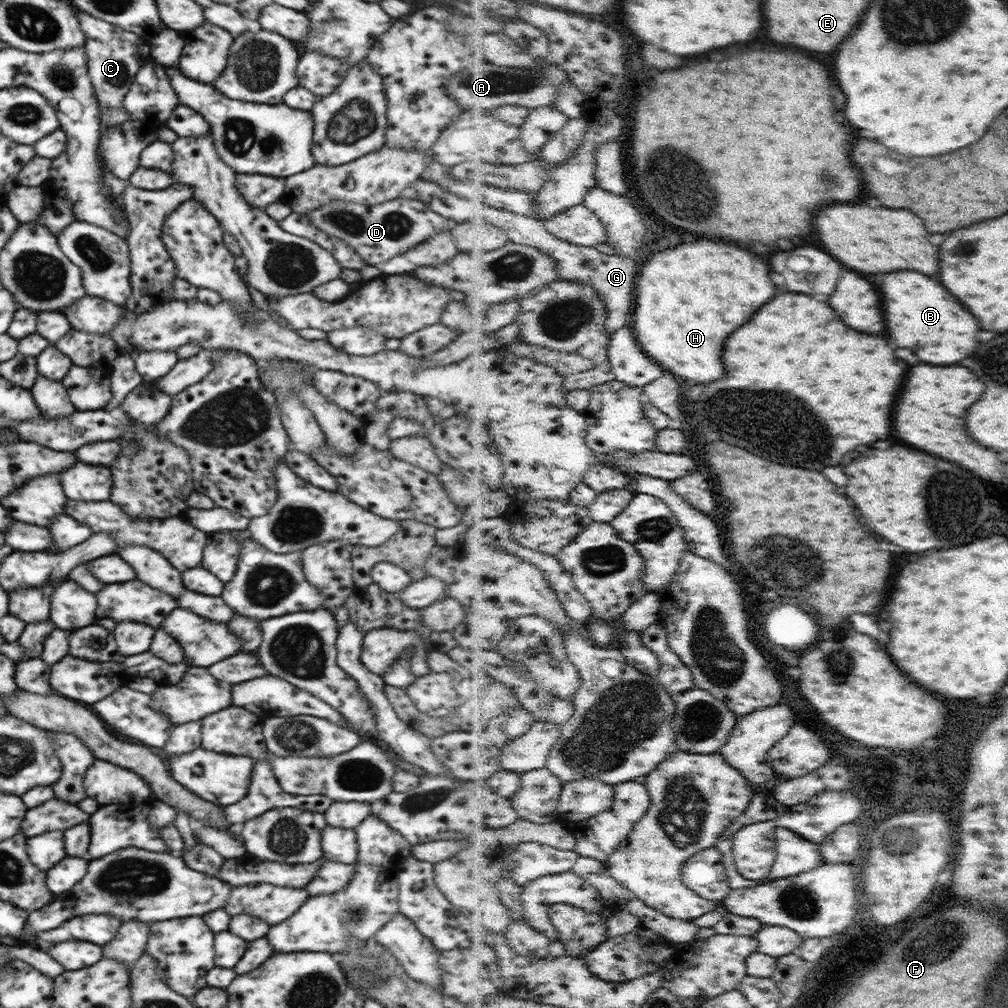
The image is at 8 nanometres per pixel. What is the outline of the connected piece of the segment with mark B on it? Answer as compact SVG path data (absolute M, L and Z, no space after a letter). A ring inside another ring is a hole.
M896 272L886 276L884 284L888 326L902 348L916 350L916 356L928 364L958 364L978 346L980 324L976 316L942 284L920 272Z

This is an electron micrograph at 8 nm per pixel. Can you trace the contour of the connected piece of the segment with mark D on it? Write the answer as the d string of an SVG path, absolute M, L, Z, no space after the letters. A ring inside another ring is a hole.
M396 198L396 200L388 200L388 202L374 206L336 200L310 212L308 217L311 224L321 232L342 240L348 244L348 247L354 248L354 252L370 266L377 266L380 262L390 260L398 252L404 252L424 242L436 232L448 230L446 218L434 214L426 204L408 200L408 198L400 198L400 200ZM398 230L400 230L400 236L398 236Z

